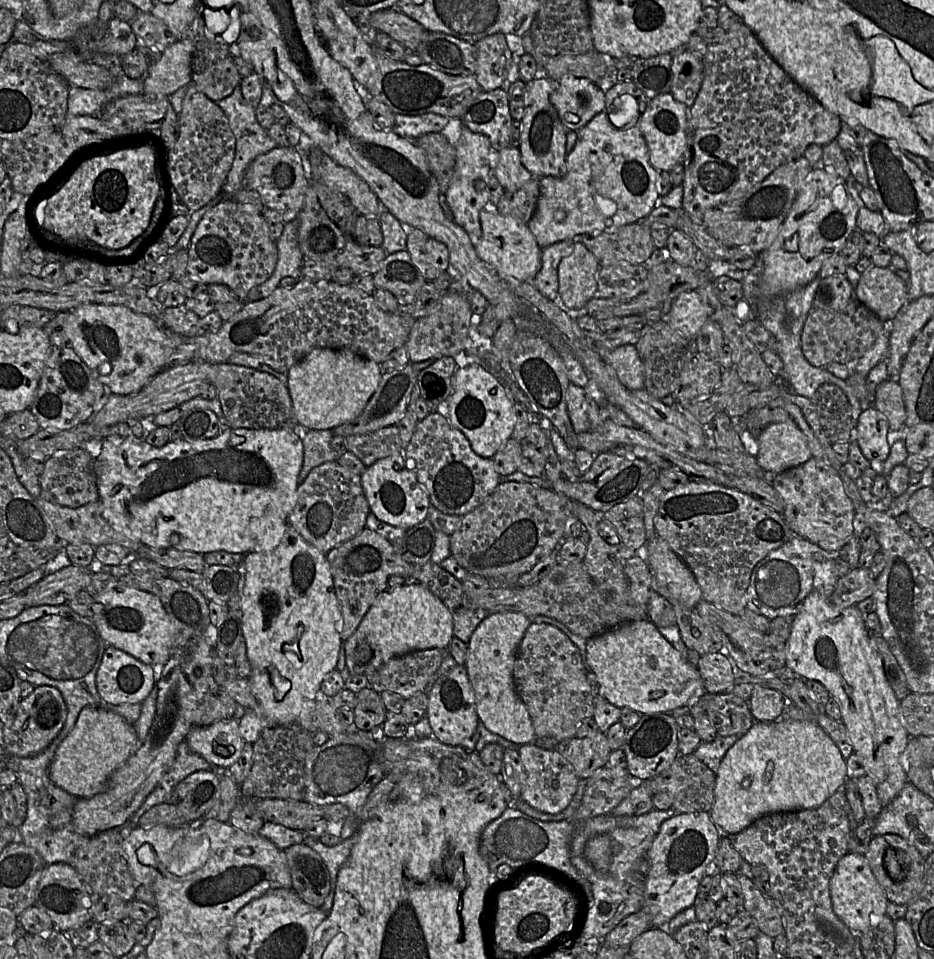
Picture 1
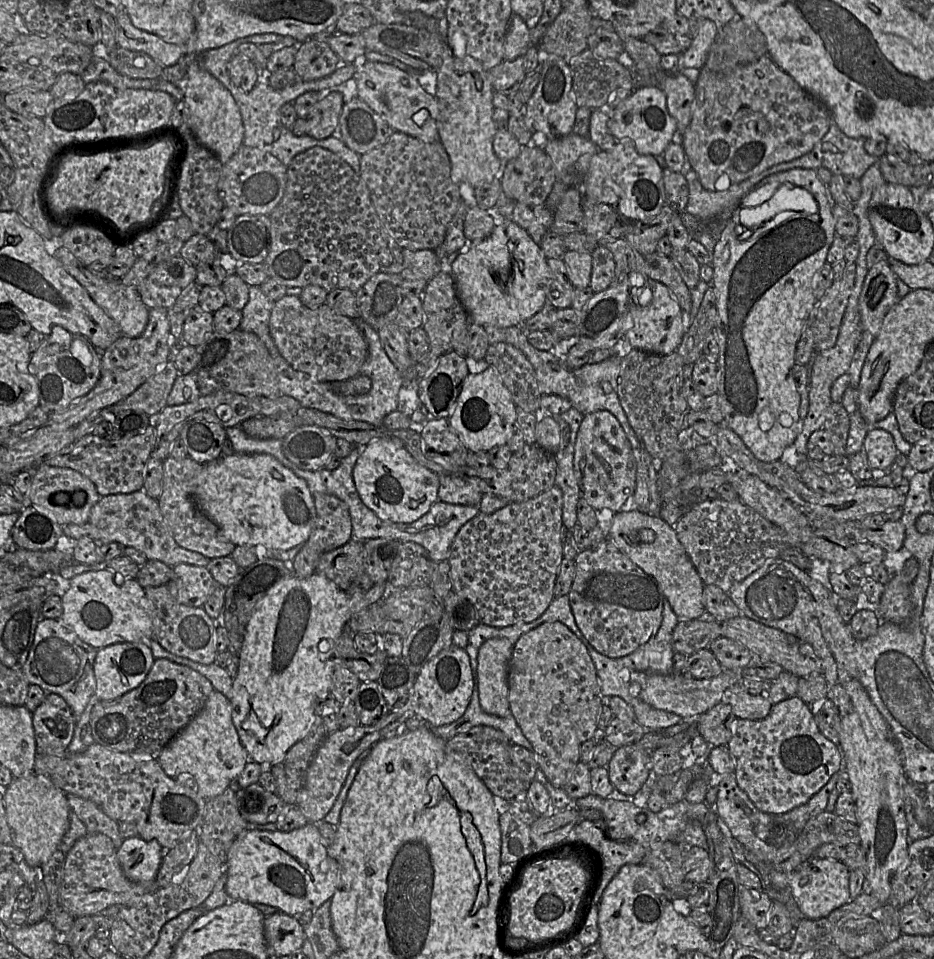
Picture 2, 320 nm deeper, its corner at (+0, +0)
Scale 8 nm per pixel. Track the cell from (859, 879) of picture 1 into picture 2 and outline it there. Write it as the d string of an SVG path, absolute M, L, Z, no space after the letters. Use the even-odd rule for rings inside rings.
M810 858L788 875L788 889L805 918L816 920L828 916L835 909L851 901L850 870L835 859Z

